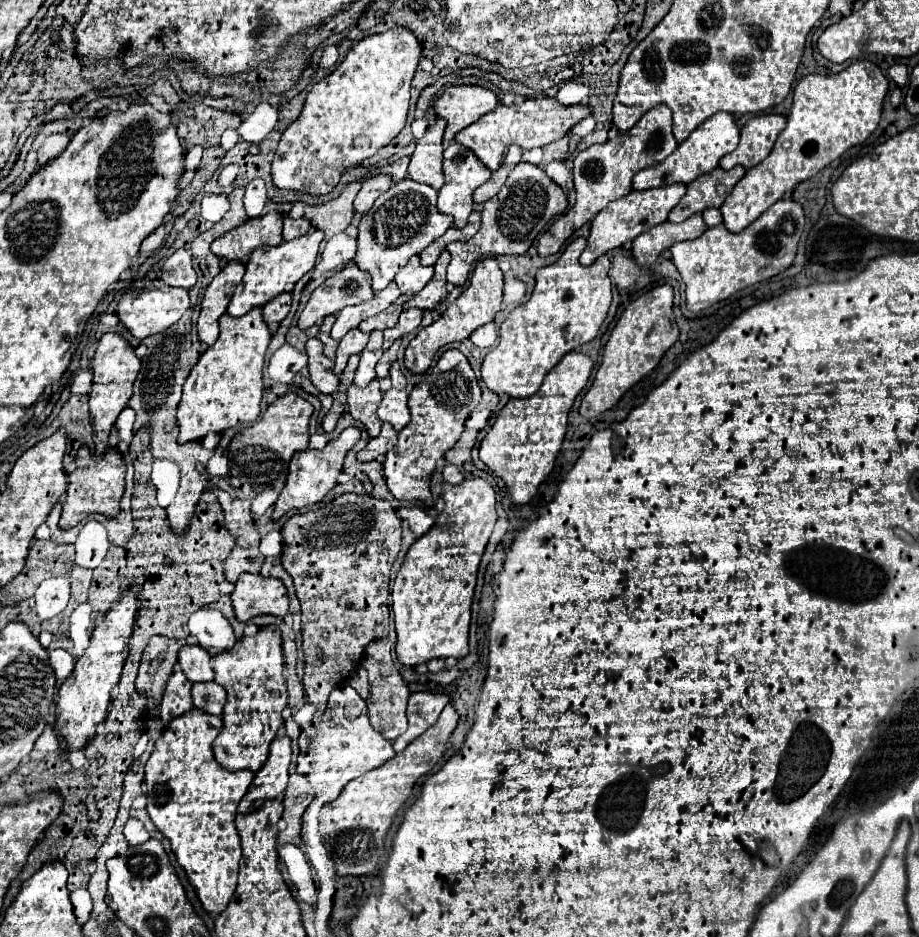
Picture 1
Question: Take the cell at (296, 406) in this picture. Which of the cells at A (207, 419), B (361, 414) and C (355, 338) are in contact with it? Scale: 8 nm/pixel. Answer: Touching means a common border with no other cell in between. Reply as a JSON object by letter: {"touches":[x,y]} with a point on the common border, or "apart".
{"A":{"touches":[247,424]},"B":"apart","C":"apart"}

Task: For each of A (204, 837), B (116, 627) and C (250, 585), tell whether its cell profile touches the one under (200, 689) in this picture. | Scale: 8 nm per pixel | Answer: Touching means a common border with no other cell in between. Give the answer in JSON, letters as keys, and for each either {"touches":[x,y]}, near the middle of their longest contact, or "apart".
{"A":{"touches":[206,711]},"B":"apart","C":"apart"}

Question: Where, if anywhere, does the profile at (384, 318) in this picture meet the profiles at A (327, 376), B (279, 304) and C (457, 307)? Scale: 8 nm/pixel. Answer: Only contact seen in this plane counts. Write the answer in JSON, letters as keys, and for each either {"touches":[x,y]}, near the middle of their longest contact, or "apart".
{"A":"apart","B":"apart","C":"apart"}

